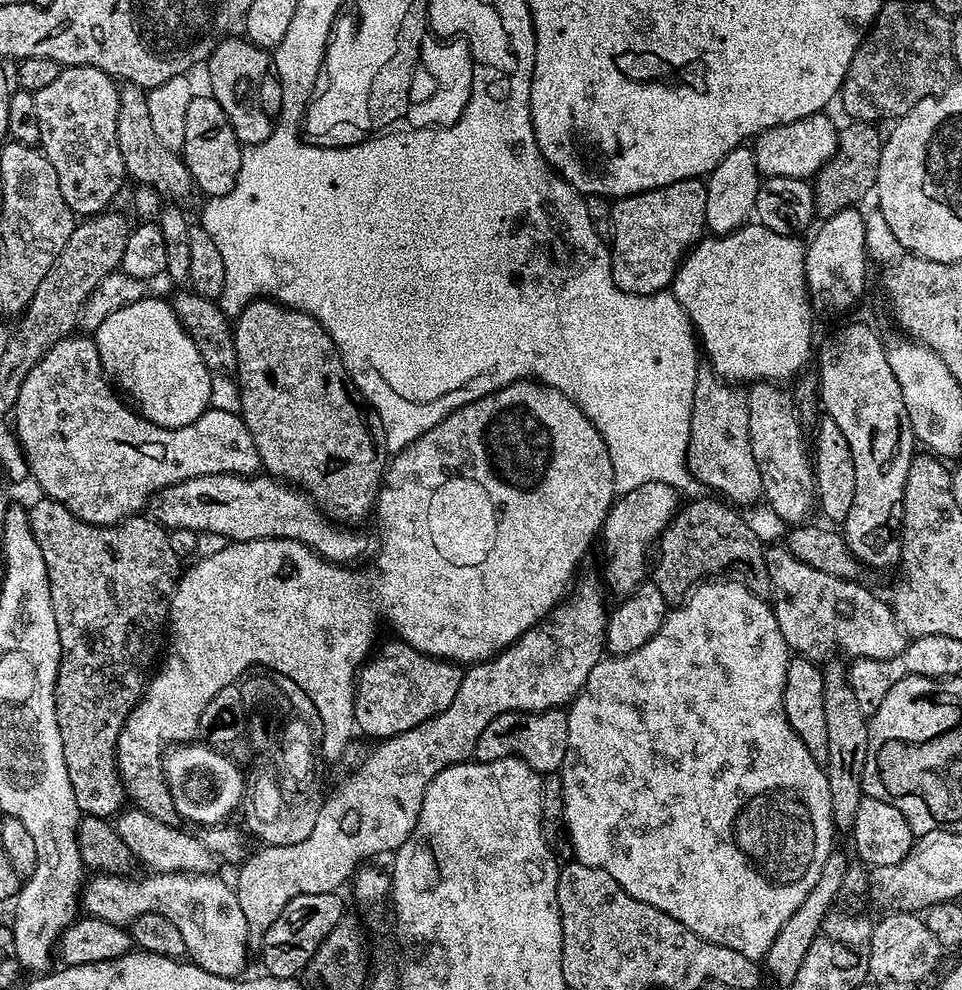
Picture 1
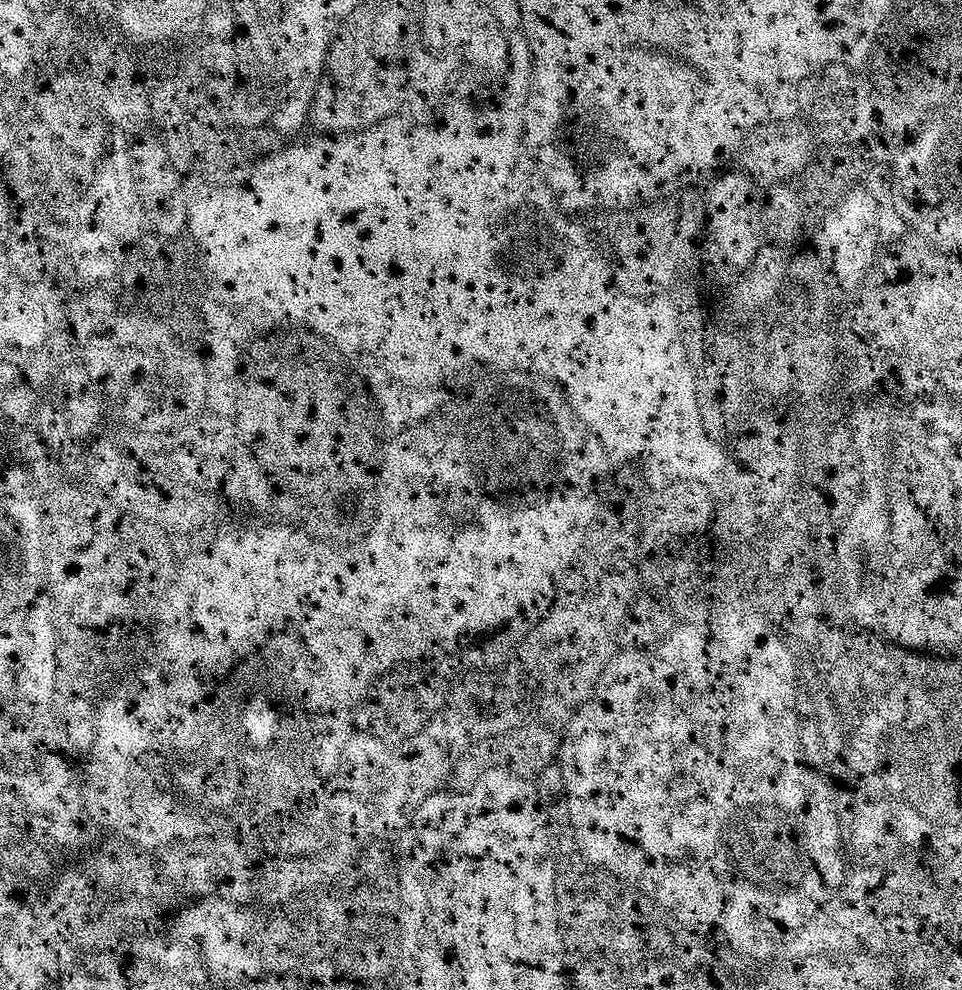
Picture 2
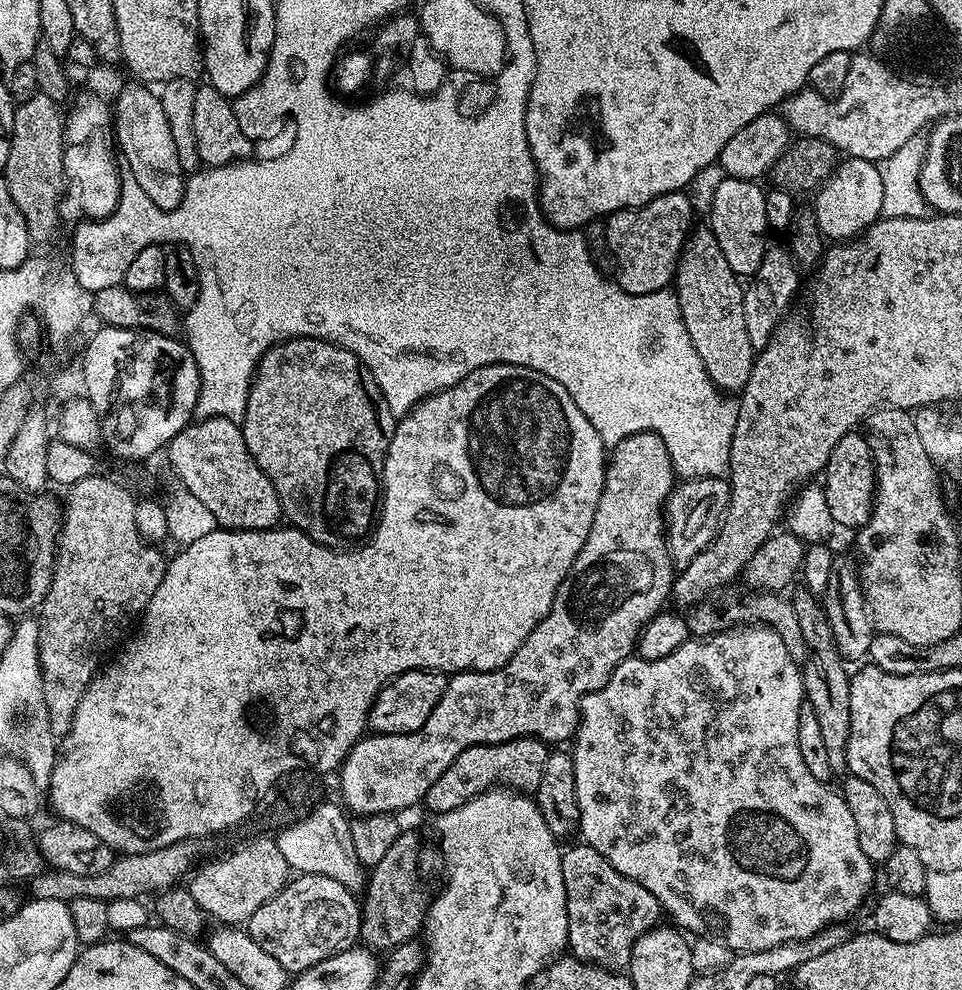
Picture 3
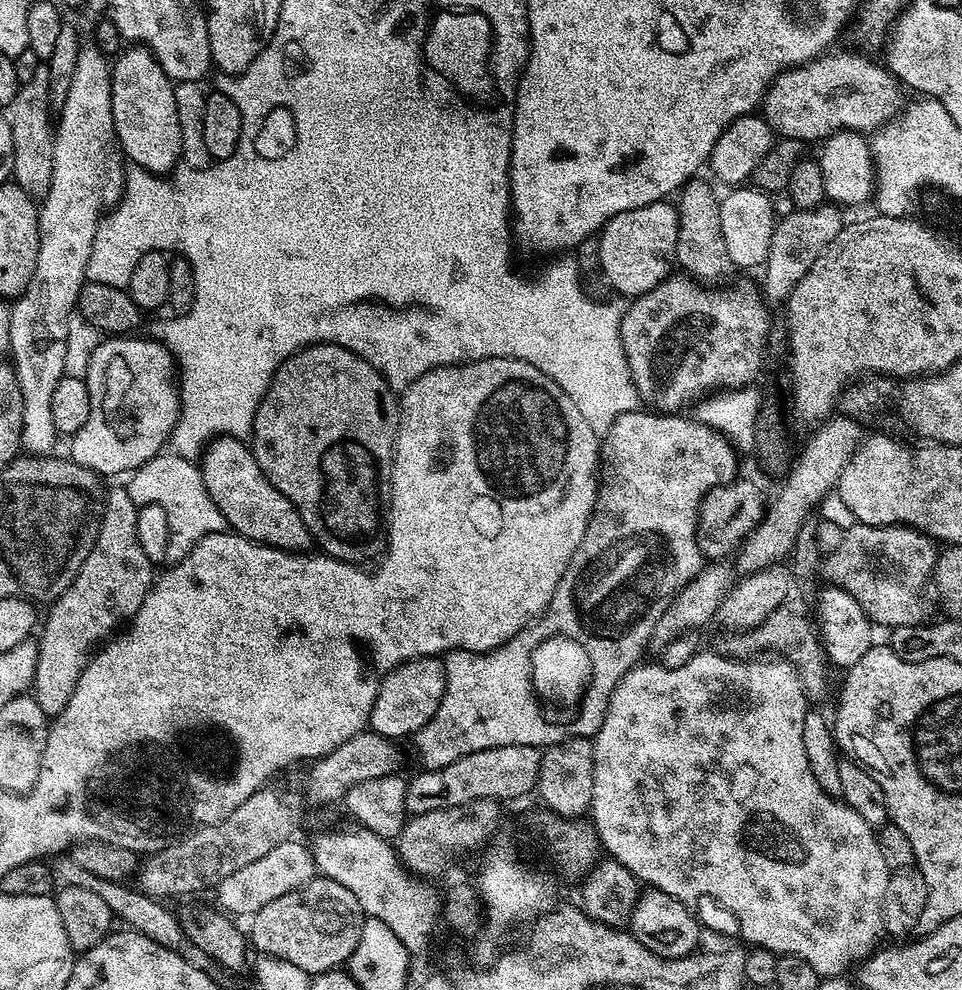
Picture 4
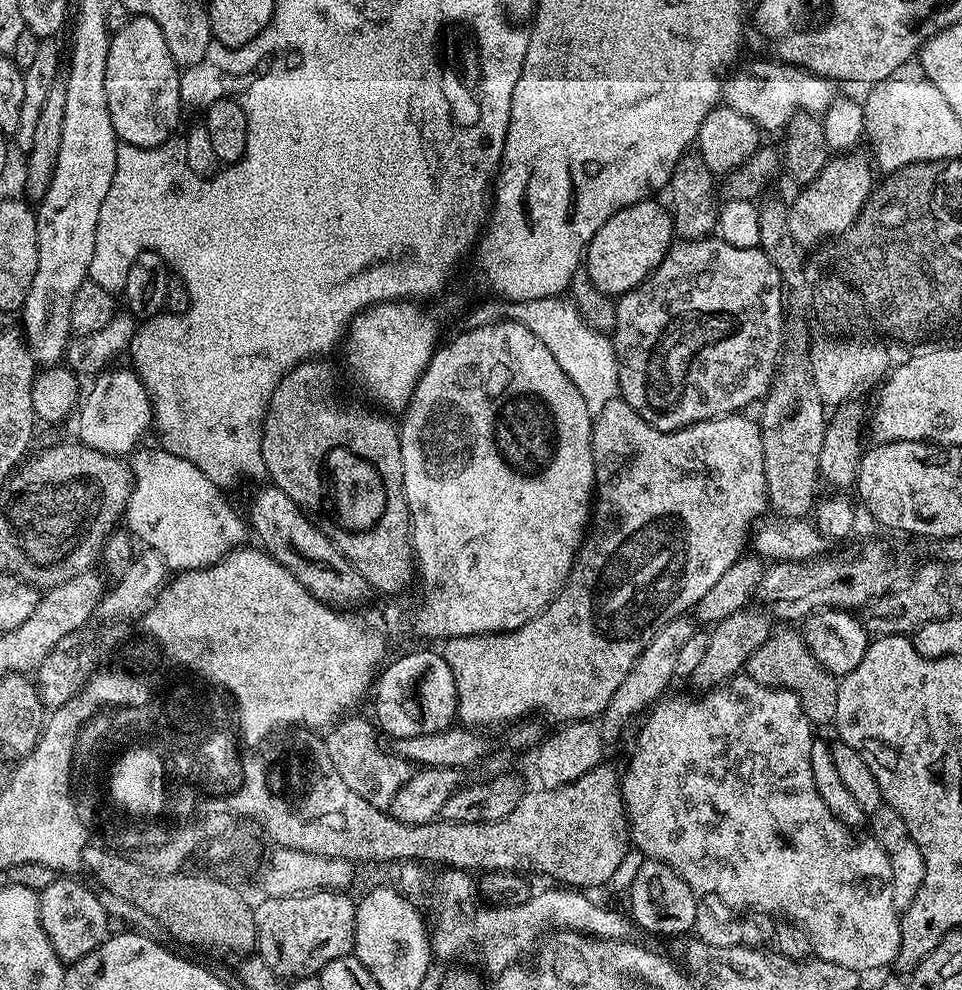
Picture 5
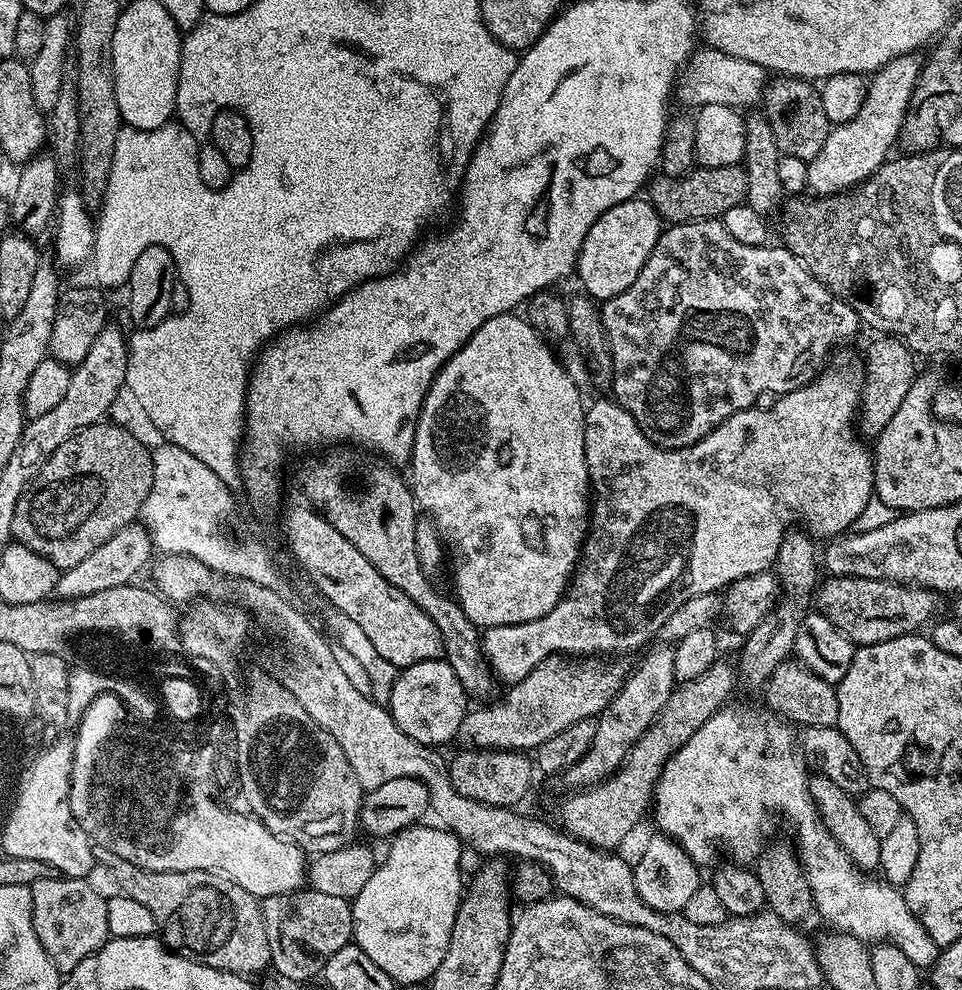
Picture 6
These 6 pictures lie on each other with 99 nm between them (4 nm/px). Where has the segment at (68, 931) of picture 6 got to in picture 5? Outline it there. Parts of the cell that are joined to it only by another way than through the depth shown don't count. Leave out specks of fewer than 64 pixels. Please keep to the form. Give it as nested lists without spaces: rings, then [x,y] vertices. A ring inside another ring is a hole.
[[[57,878],[38,892],[40,897],[40,921],[42,930],[46,930],[46,938],[50,938],[50,946],[54,946],[54,954],[65,962],[81,960],[86,954],[107,940],[110,935],[110,917],[103,908],[99,895],[91,892],[84,884],[76,880]]]

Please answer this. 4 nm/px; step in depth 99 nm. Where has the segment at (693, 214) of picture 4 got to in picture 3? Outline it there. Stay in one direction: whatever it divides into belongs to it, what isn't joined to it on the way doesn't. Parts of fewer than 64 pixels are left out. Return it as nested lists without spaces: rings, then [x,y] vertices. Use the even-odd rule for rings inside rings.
[[[693,227],[684,241],[676,264],[674,291],[690,342],[698,350],[706,374],[717,389],[736,394],[746,386],[754,363],[754,349],[744,321],[744,288],[736,272],[730,270],[730,262],[726,262],[711,227],[703,227]]]

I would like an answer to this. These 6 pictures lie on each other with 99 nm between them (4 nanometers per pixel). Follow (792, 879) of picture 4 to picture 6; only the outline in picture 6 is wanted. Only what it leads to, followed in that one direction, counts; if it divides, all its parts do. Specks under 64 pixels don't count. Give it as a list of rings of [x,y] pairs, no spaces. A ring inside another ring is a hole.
[[[729,702],[719,708],[700,727],[698,734],[694,734],[694,738],[690,738],[690,742],[686,742],[686,746],[679,748],[666,762],[654,793],[656,824],[660,827],[657,829],[669,840],[680,844],[698,866],[705,866],[715,858],[716,844],[721,844],[736,859],[733,861],[737,865],[744,866],[749,863],[747,860],[758,861],[765,847],[764,808],[768,812],[785,816],[796,835],[794,852],[808,879],[815,915],[820,915],[832,927],[829,929],[833,933],[853,936],[868,946],[893,944],[902,950],[902,954],[906,954],[906,958],[910,958],[910,962],[914,962],[916,968],[931,969],[936,963],[938,946],[910,914],[903,891],[897,885],[889,884],[887,880],[875,875],[872,877],[872,874],[857,868],[820,821],[820,813],[810,798],[810,769],[804,763],[804,755],[800,753],[797,729],[775,712],[768,711],[767,707],[755,708],[752,704],[736,703]]]

